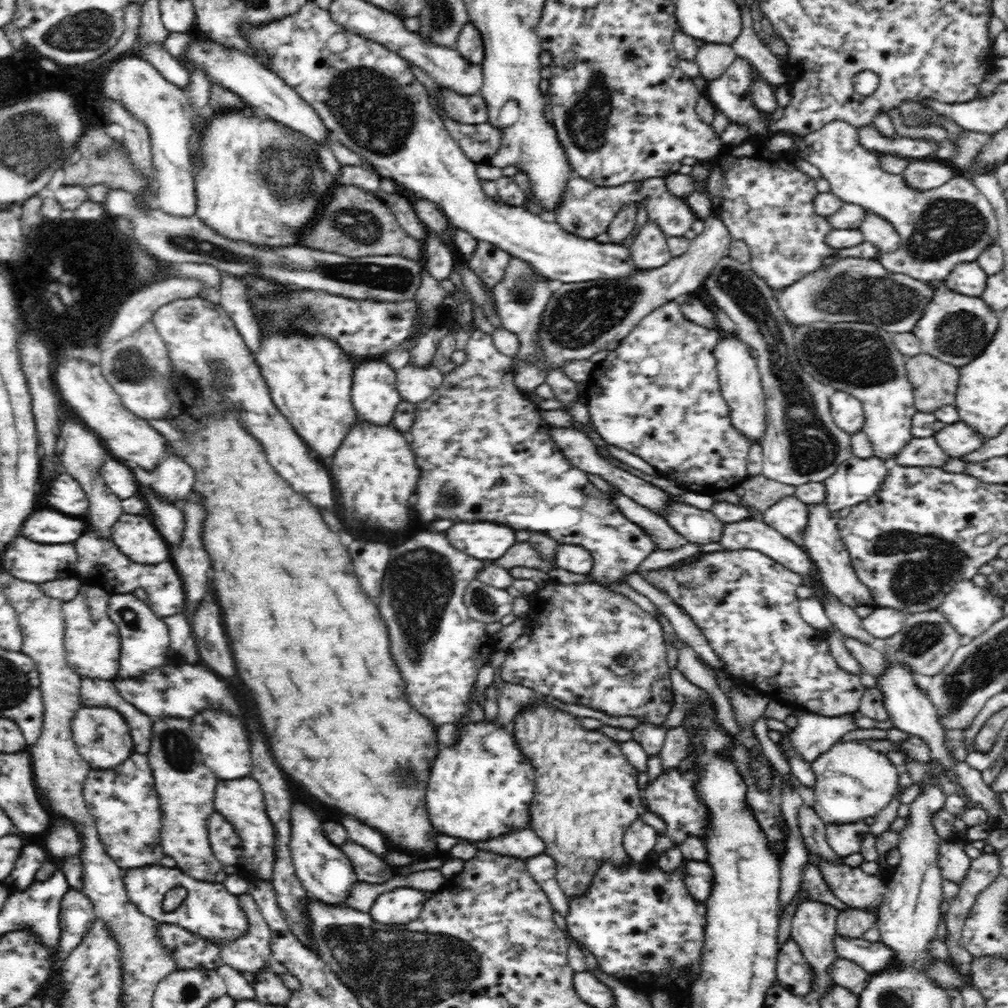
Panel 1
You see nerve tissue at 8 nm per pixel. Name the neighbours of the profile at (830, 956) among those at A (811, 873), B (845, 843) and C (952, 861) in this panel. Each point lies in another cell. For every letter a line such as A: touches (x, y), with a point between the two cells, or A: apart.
A: touches (825, 903)
B: apart
C: apart

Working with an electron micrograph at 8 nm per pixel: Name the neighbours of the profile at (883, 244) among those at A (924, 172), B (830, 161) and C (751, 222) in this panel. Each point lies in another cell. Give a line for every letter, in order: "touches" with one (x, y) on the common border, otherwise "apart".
A: apart
B: touches (891, 226)
C: touches (873, 246)

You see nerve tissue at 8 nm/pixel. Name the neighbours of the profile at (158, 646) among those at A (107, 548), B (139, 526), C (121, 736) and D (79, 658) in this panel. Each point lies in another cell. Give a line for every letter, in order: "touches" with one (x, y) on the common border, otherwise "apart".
A: touches (154, 612)
B: apart
C: apart
D: touches (118, 632)

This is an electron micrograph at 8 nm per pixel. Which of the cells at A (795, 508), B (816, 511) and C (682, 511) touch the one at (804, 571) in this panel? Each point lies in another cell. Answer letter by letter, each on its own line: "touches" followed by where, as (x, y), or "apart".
A: touches (782, 535)
B: touches (813, 561)
C: touches (721, 531)

